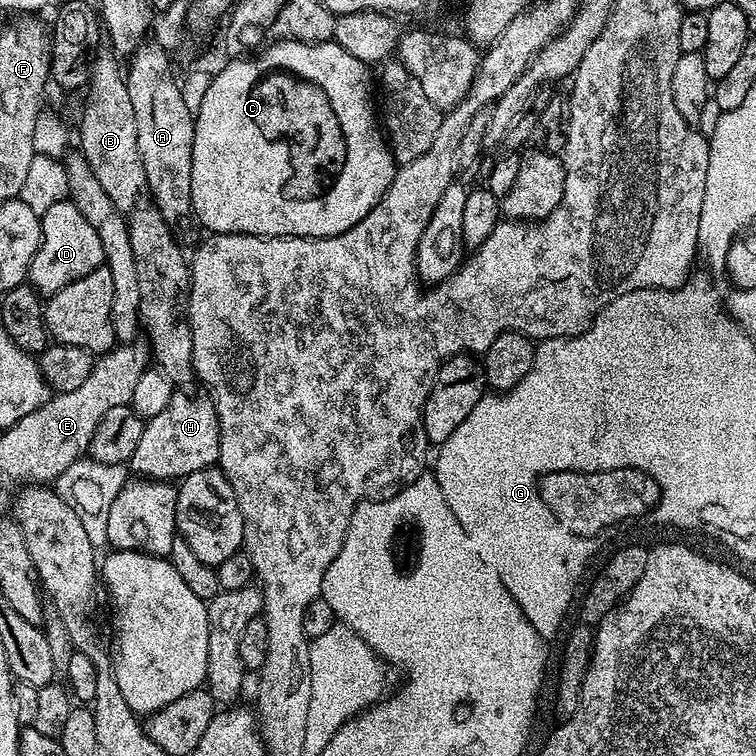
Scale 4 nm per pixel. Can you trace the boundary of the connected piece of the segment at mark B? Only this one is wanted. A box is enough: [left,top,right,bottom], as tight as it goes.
[79,51,148,214]

